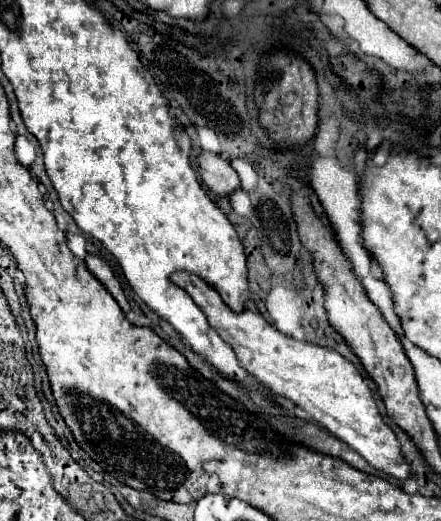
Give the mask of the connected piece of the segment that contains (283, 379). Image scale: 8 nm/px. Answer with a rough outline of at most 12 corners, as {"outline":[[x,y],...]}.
{"outline":[[176,272],[240,366],[376,470],[412,476],[372,390],[336,350],[232,312]]}

